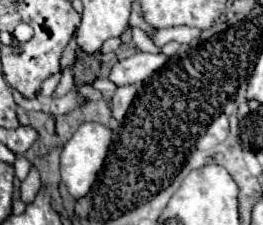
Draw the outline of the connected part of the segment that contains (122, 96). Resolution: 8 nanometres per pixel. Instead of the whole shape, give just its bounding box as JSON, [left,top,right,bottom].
[110,86,136,120]

